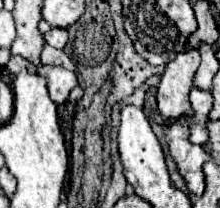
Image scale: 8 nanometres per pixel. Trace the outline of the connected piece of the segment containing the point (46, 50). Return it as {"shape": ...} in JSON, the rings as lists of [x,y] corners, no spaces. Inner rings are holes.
{"shape":[[[49,45],[43,47],[41,63],[43,65],[61,65],[65,69],[75,69],[75,63],[73,63],[73,59],[69,55],[65,55],[63,51],[59,51],[55,47],[49,47]]]}

